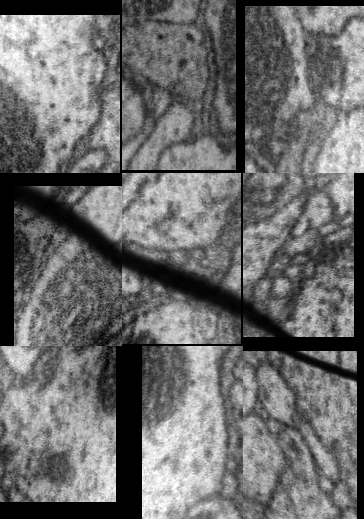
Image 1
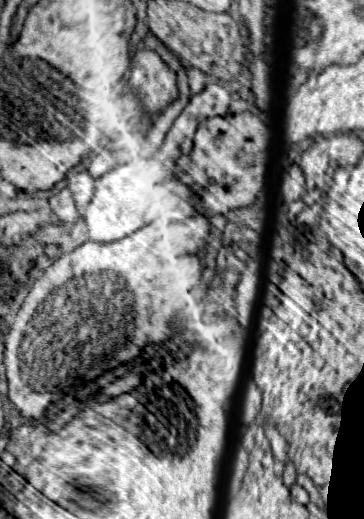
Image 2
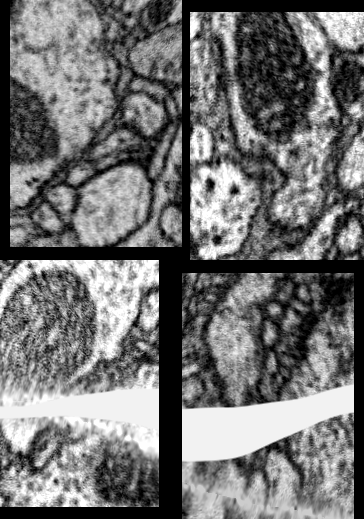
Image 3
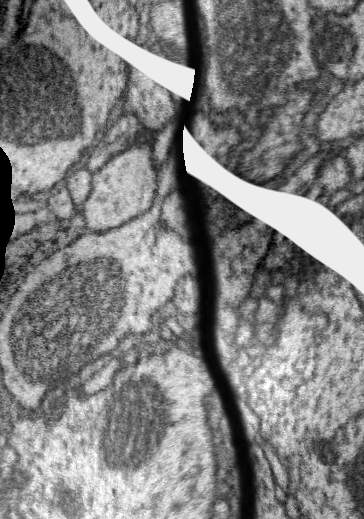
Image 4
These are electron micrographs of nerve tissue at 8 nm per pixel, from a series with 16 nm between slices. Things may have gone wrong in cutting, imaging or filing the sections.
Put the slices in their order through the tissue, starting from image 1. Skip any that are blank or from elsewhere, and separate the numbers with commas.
1, 4, 2, 3

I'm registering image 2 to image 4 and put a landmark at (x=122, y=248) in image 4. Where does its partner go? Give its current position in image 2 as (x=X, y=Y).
(x=126, y=260)

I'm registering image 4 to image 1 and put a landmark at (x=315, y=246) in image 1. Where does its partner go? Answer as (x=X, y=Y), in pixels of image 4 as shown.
(x=295, y=259)

